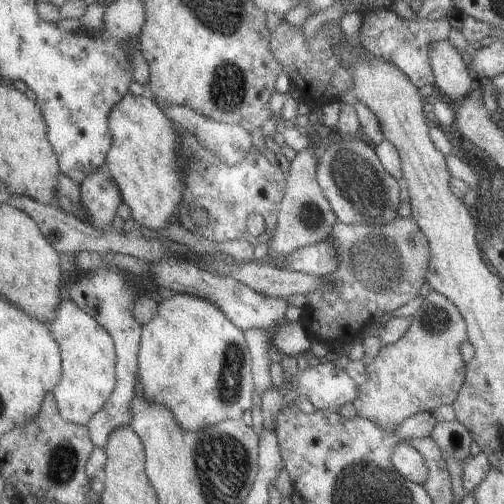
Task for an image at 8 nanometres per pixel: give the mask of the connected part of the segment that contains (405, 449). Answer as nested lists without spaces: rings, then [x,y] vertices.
[[[399,442],[395,444],[393,452],[391,452],[391,464],[393,468],[409,482],[413,484],[423,484],[427,478],[427,468],[425,468],[425,460],[419,456],[419,452],[415,448],[411,448],[407,442]]]

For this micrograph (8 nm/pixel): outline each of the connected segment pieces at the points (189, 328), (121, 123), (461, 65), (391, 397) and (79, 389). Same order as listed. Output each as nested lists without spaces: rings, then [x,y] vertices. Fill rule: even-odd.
[[[173,294],[157,304],[155,316],[141,324],[141,340],[137,350],[139,382],[145,398],[167,406],[175,422],[185,432],[195,432],[219,424],[221,420],[239,420],[243,410],[251,408],[251,396],[255,394],[251,376],[251,356],[247,352],[243,330],[239,330],[227,316],[209,300],[191,294]]]
[[[129,90],[107,116],[107,130],[111,132],[113,142],[107,150],[103,168],[117,184],[121,200],[129,206],[131,218],[137,228],[165,228],[169,218],[177,214],[183,182],[177,168],[179,136],[175,128],[177,126],[173,126],[173,122],[157,106],[157,102],[151,100],[151,96],[133,96]]]
[[[447,40],[431,46],[429,64],[435,78],[435,92],[447,102],[463,100],[479,84],[469,70],[467,56],[459,56]]]
[[[429,292],[411,318],[413,318],[411,326],[397,342],[381,346],[375,358],[371,362],[365,362],[367,380],[363,384],[357,384],[357,396],[353,400],[357,416],[367,418],[379,424],[383,430],[391,430],[391,432],[403,420],[407,420],[409,416],[415,416],[417,412],[431,414],[435,408],[443,404],[453,404],[459,388],[465,382],[465,362],[459,356],[459,346],[461,342],[467,340],[467,328],[459,310],[439,292]]]
[[[61,300],[55,308],[55,318],[47,324],[53,340],[59,344],[61,378],[51,390],[59,416],[67,422],[85,426],[115,388],[115,346],[111,336],[97,324],[93,316],[83,312],[73,300]]]

